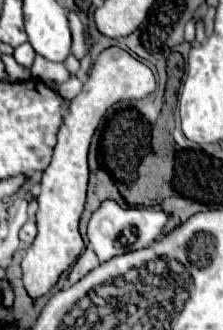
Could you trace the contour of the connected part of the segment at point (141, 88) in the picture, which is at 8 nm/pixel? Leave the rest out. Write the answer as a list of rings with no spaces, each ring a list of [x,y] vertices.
[[[114,46],[98,56],[82,92],[70,102],[70,112],[64,116],[64,124],[58,132],[58,144],[54,148],[52,162],[44,170],[42,184],[40,184],[40,196],[38,196],[40,208],[36,212],[38,236],[22,260],[22,278],[30,298],[36,300],[48,294],[54,288],[54,284],[60,280],[62,272],[66,272],[76,262],[80,250],[84,248],[84,242],[78,232],[78,220],[86,200],[88,144],[92,140],[92,134],[96,132],[98,122],[102,120],[104,112],[116,102],[142,100],[154,88],[156,88],[156,78],[152,70],[136,56]]]

